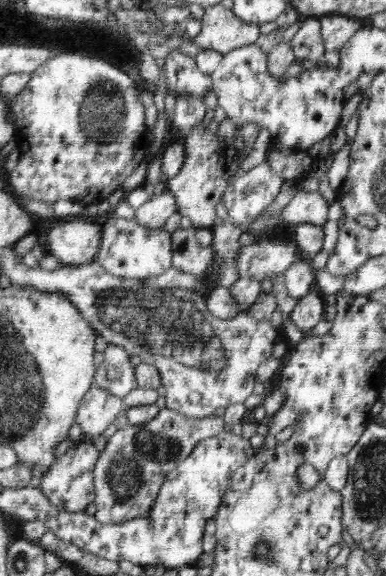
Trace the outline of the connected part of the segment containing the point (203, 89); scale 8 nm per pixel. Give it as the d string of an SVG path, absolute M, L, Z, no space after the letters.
M175 49L166 57L164 71L167 87L174 91L176 100L186 92L203 100L213 85L211 75L200 72L196 59L182 54L180 49Z

